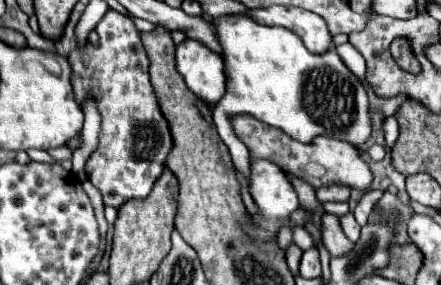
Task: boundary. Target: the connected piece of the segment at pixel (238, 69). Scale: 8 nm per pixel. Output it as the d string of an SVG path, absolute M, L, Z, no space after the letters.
M221 16L213 20L213 24L217 26L219 42L225 52L225 74L227 74L227 94L213 108L213 122L219 138L229 148L234 167L241 170L247 180L249 180L249 174L247 174L249 150L236 137L233 126L229 122L229 118L237 114L251 114L259 122L279 128L303 144L313 142L313 138L317 136L343 140L355 148L367 142L367 138L371 136L371 116L369 116L369 98L367 98L365 84L355 74L351 74L351 70L343 64L343 60L335 52L335 48L327 50L325 54L311 54L309 50L305 50L303 42L291 30L281 26L263 26L245 16Z

